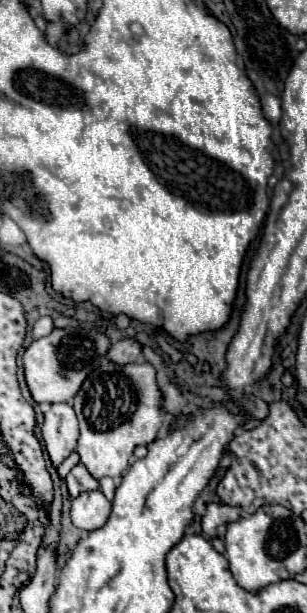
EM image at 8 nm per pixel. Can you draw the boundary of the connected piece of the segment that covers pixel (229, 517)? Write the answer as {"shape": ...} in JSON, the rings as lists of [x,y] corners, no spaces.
{"shape":[[[209,503],[207,513],[203,515],[203,531],[209,533],[207,537],[223,537],[229,521],[237,521],[243,515],[241,507],[229,507],[225,503]]]}

